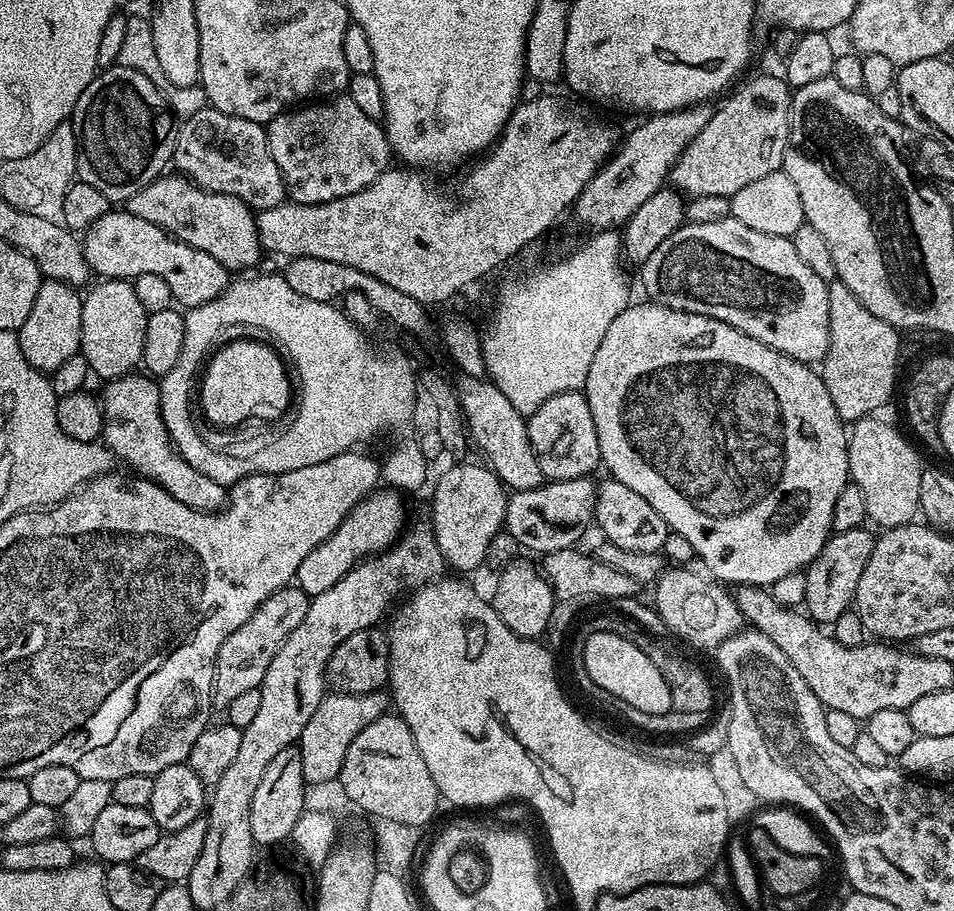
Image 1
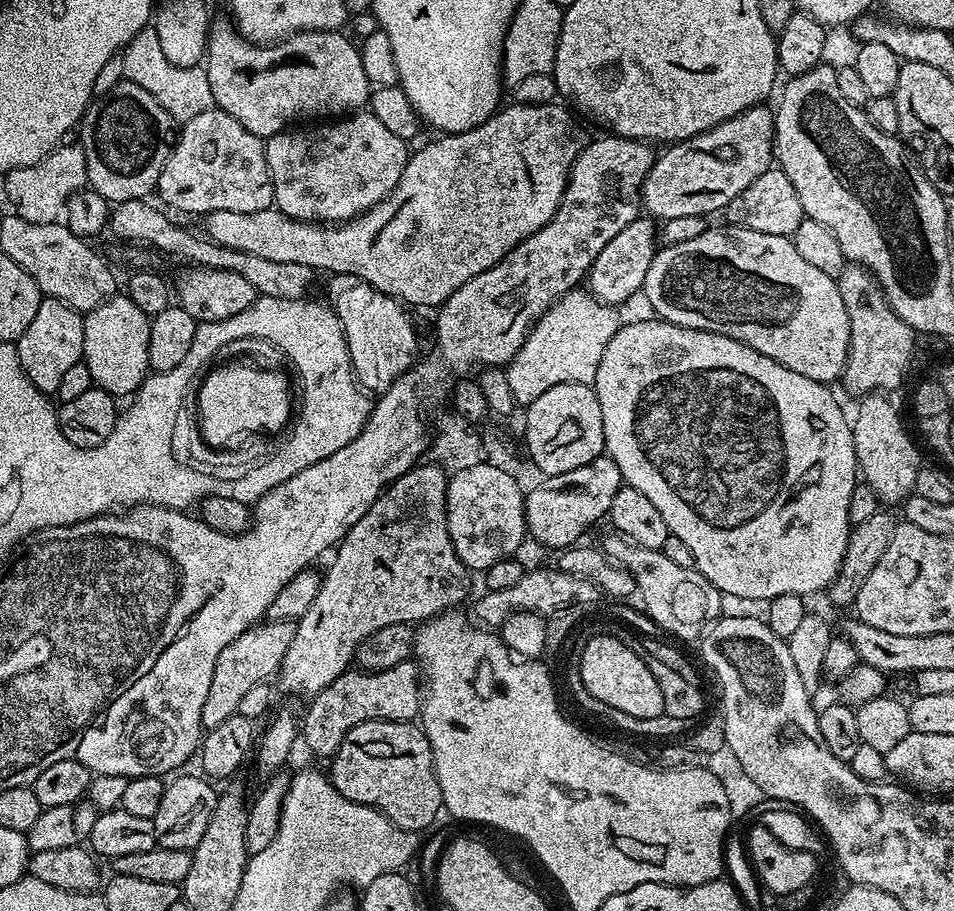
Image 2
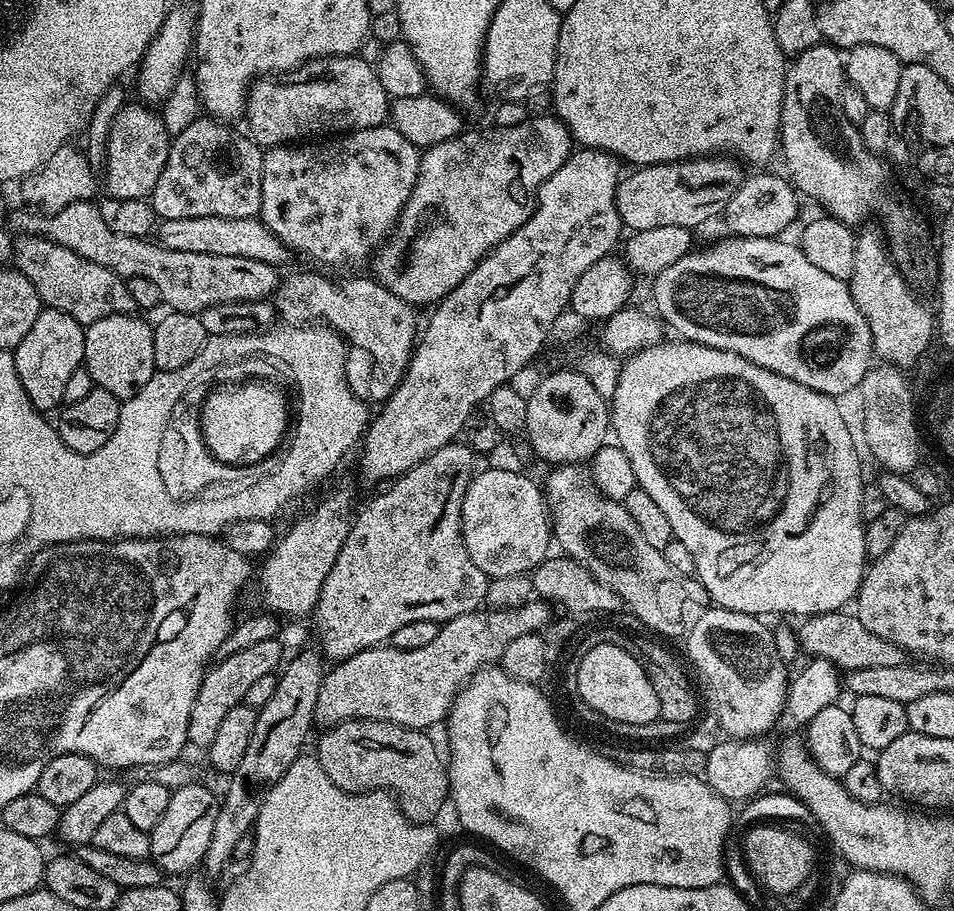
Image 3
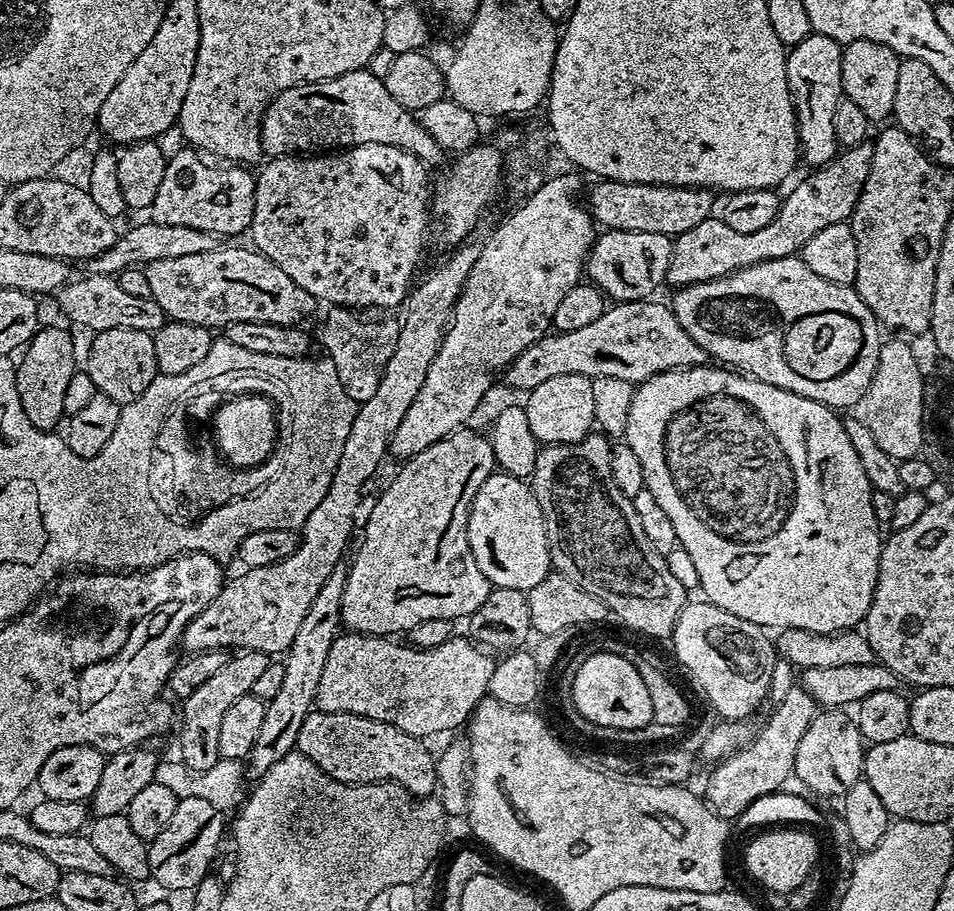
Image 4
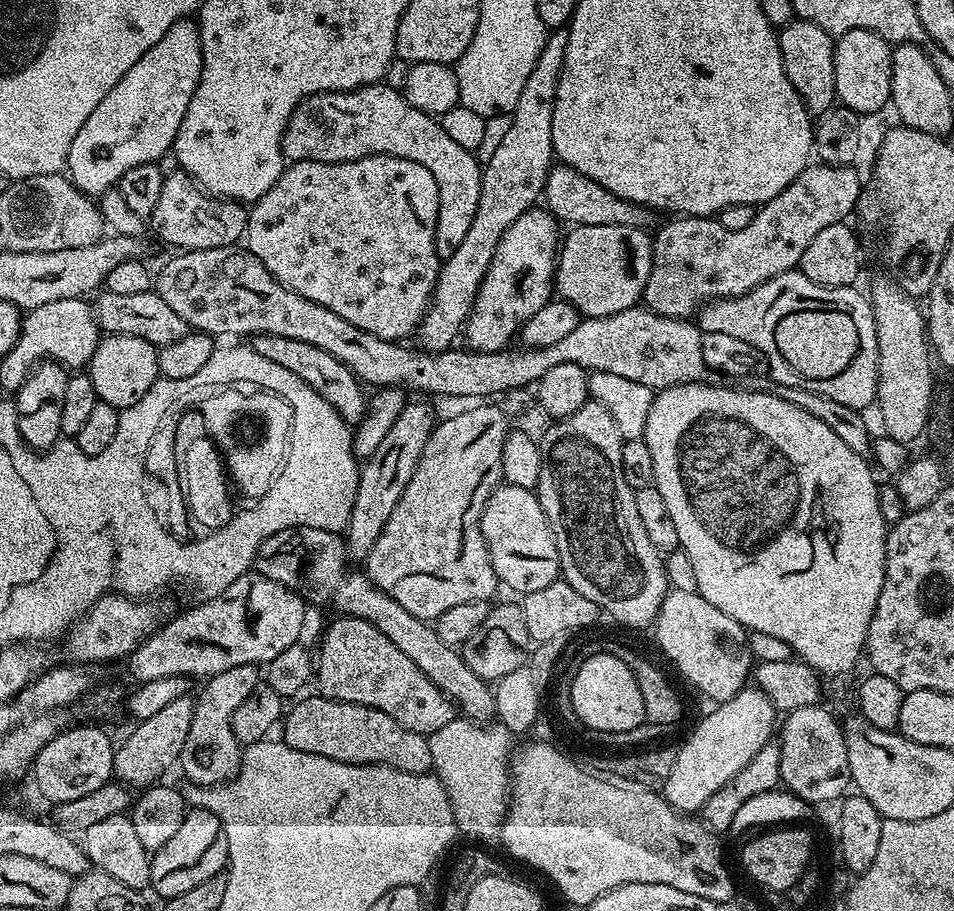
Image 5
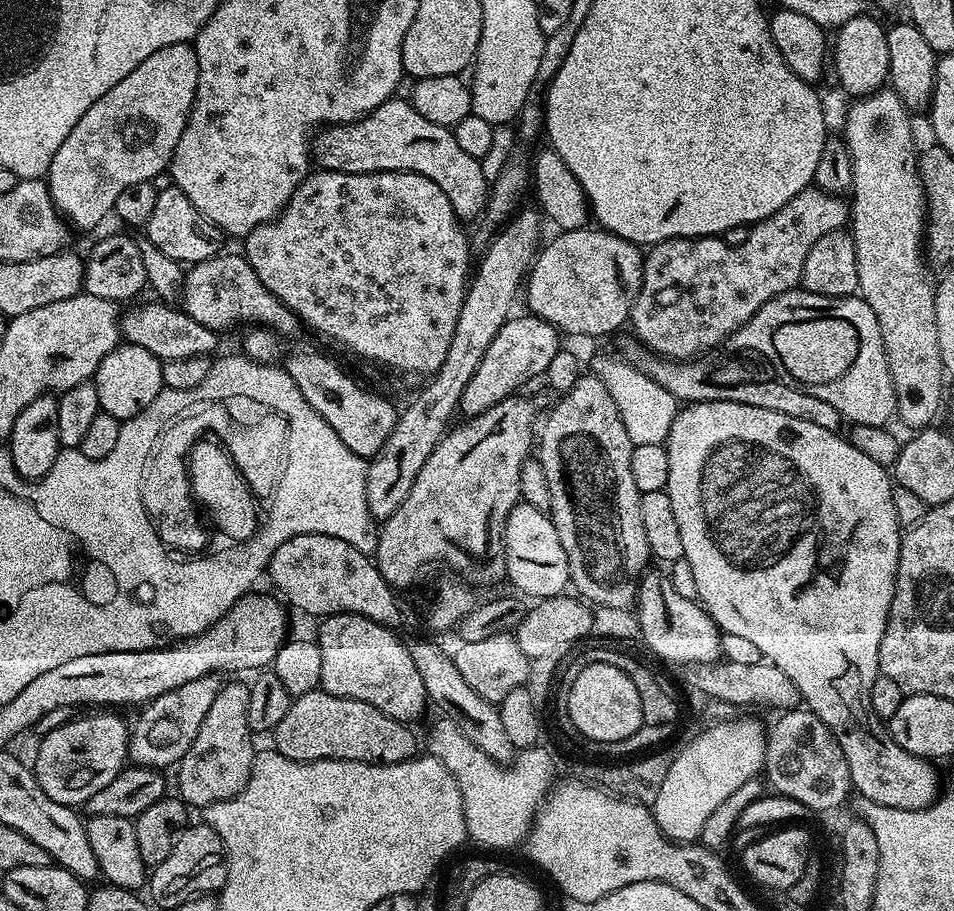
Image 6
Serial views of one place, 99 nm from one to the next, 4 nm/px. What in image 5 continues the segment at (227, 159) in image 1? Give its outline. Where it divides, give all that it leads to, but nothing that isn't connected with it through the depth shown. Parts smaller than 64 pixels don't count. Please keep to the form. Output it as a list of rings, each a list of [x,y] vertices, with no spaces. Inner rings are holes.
[[[169,171],[162,182],[162,194],[158,194],[158,203],[150,217],[150,232],[162,243],[176,248],[172,250],[193,252],[235,245],[239,241],[236,239],[245,235],[248,226],[245,205],[201,194],[196,181],[187,172],[175,171]]]

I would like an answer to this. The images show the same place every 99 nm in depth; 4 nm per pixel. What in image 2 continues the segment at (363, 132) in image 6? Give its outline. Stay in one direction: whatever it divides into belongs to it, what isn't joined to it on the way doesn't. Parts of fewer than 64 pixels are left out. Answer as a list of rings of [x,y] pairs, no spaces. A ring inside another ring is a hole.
[[[217,19],[208,30],[206,71],[213,102],[242,122],[250,134],[267,138],[297,122],[336,118],[367,105],[370,85],[362,70],[360,49],[343,31],[294,32],[279,42],[257,46],[245,40],[235,24],[224,20]]]

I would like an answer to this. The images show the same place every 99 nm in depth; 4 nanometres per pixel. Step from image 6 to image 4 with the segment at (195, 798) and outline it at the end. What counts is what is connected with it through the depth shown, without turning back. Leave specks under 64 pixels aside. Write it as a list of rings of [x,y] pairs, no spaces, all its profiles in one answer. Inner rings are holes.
[[[237,651],[229,655],[226,666],[221,666],[194,694],[190,694],[183,702],[184,713],[179,713],[178,728],[180,724],[180,752],[178,759],[190,767],[191,770],[209,770],[221,760],[218,750],[218,733],[222,717],[226,709],[238,698],[249,695],[254,686],[254,681],[261,676],[270,663],[269,653]]]

